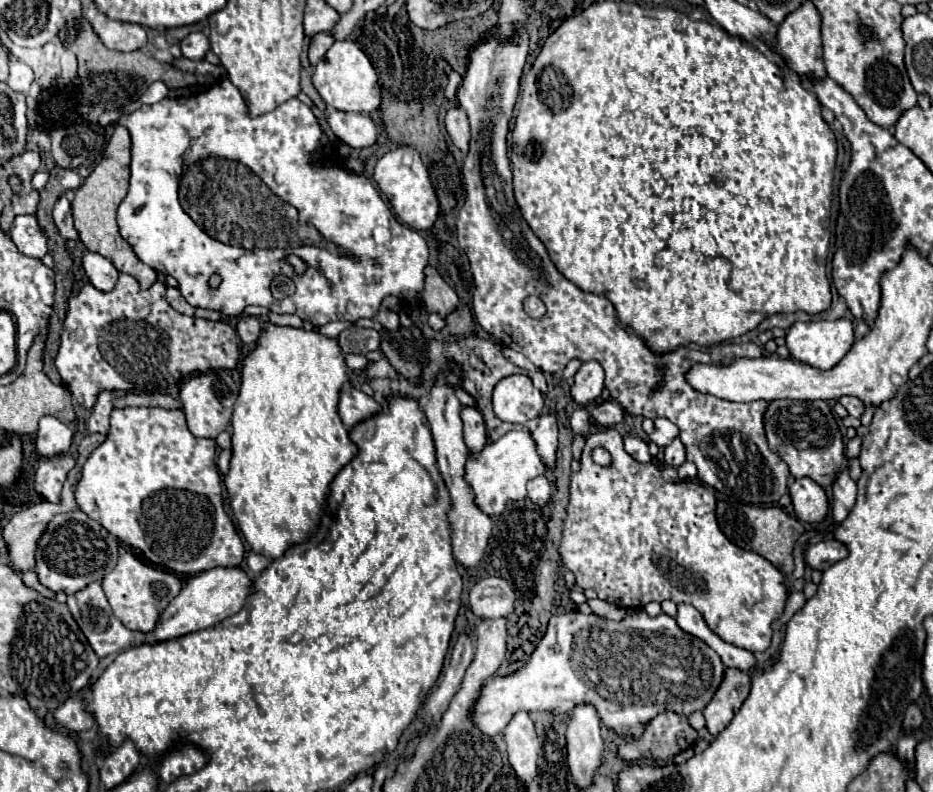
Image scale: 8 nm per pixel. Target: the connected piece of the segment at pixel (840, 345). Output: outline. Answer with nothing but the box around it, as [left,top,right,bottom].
[785,319,855,369]

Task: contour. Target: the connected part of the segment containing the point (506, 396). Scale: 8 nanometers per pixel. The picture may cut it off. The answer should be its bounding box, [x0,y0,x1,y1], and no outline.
[493,375,545,423]

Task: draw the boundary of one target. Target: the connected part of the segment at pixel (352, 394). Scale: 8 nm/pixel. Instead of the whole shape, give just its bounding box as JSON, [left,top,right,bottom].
[339,385,381,431]

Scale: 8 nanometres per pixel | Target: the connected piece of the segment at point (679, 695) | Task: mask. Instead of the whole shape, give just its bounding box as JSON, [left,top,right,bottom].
[471,609,725,741]

